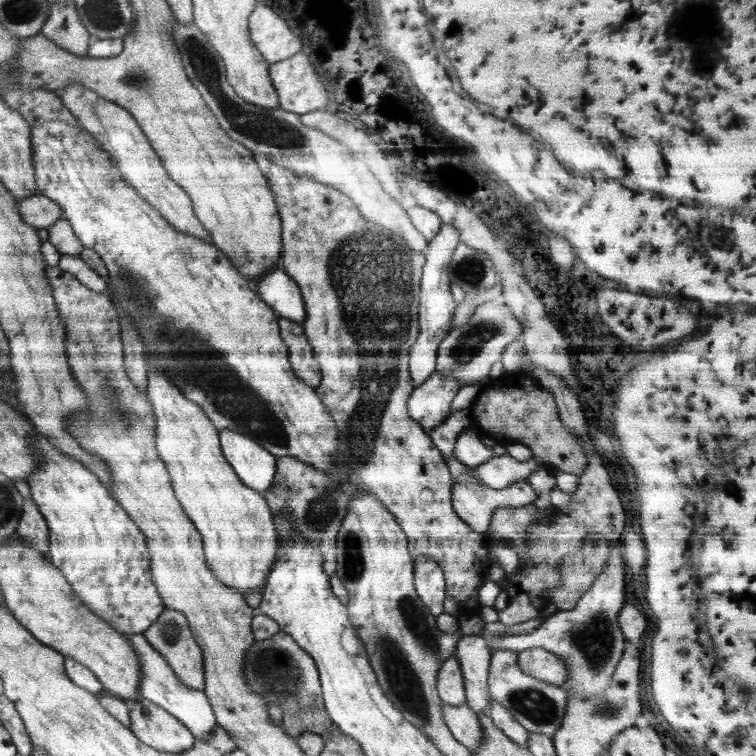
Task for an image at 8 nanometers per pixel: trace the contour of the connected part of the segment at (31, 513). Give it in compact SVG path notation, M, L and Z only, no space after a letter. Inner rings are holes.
M24 499L22 516L14 535L26 540L28 546L48 558L50 549L48 525L33 500Z

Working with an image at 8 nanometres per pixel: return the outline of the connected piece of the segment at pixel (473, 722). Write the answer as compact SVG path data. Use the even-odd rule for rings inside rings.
M442 704L442 719L452 736L471 751L484 742L484 731L478 715L466 704L452 706Z

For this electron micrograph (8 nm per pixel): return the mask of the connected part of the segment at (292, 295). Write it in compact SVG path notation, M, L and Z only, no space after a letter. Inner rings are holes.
M281 265L270 270L267 276L258 277L252 285L258 296L270 305L278 316L303 324L306 310L300 288Z

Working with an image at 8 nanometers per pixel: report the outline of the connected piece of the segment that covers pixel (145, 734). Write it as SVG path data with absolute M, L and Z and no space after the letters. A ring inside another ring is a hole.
M142 698L130 708L128 727L144 744L172 754L192 748L192 732L165 708Z

